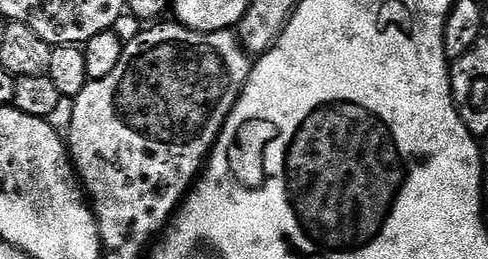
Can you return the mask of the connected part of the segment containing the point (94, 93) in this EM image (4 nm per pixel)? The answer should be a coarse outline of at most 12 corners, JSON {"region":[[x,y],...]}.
{"region":[[233,32],[127,40],[72,101],[88,197],[153,242],[250,82]]}

